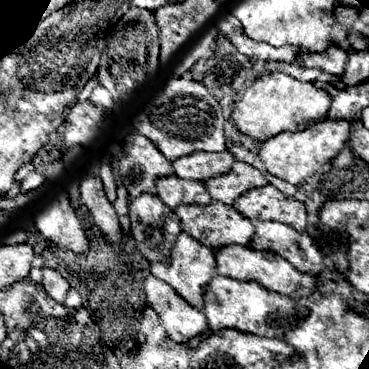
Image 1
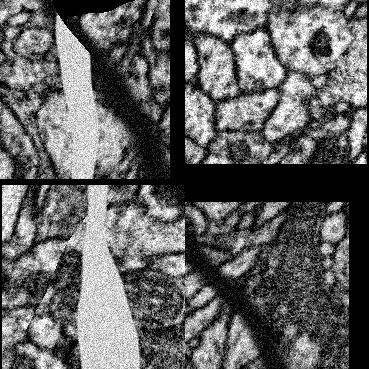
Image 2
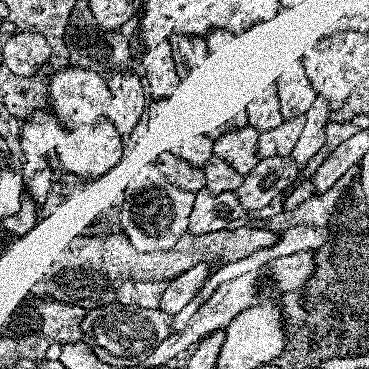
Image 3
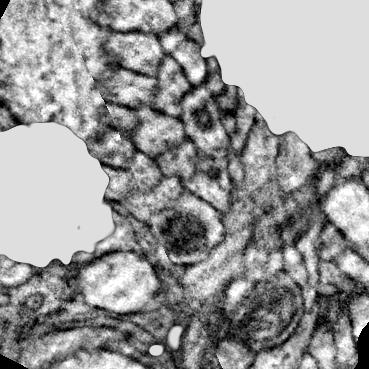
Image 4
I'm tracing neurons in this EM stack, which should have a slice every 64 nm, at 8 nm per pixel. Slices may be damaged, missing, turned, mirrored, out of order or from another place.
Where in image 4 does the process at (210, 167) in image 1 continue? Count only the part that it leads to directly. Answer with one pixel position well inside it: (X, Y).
(168, 191)

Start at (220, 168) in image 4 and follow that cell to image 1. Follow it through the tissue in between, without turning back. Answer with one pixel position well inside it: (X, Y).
(140, 161)

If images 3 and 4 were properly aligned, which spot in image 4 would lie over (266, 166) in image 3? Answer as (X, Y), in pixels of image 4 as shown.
(186, 110)

